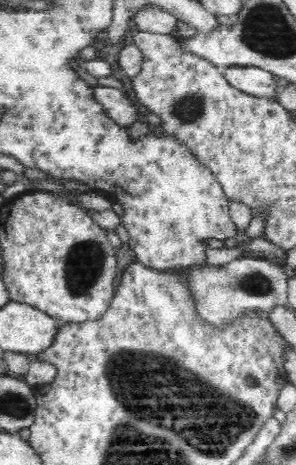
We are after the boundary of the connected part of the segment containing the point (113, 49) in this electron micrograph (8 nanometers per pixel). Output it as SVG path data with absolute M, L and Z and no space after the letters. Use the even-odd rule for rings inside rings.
M137 25L134 26L123 36L123 39L121 39L118 44L108 43L107 33L99 33L99 37L95 37L95 45L92 45L97 50L101 60L109 63L112 71L111 75L121 81L124 89L127 89L127 93L131 93L131 97L135 97L135 92L133 91L131 78L125 75L125 73L121 71L121 67L119 67L119 53L124 45L134 43L133 37L138 31Z

